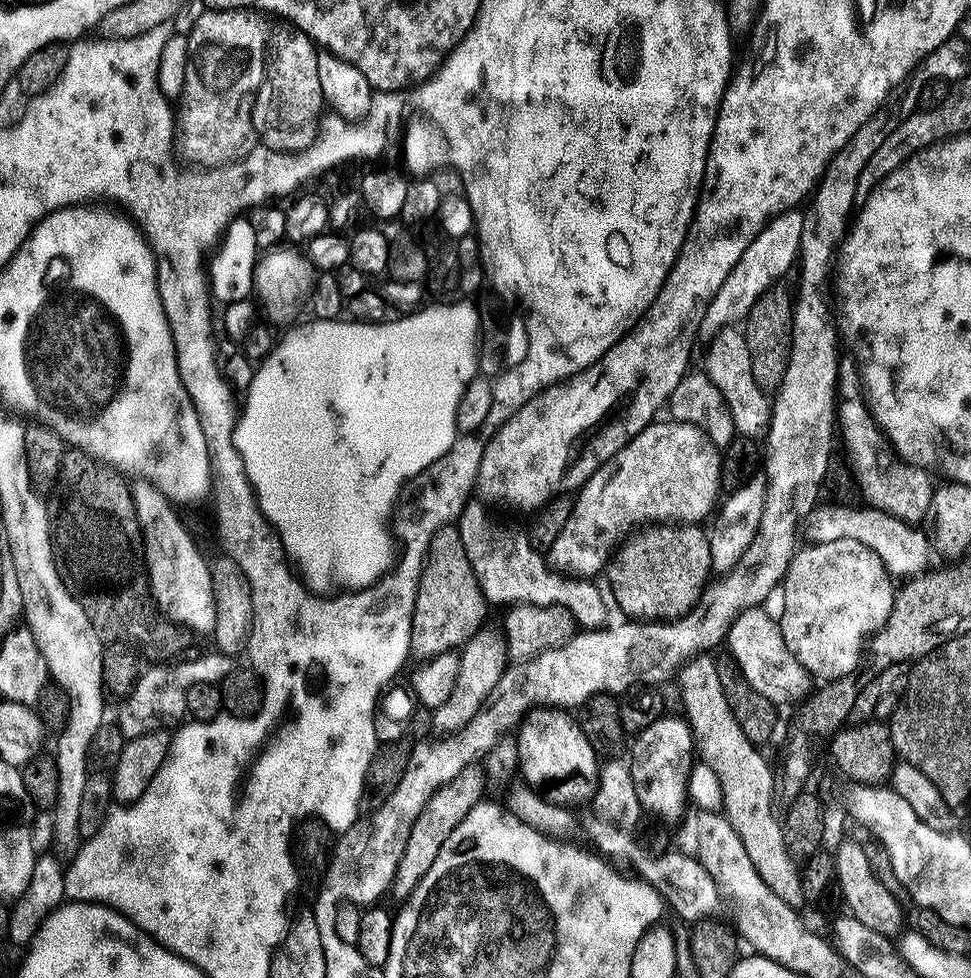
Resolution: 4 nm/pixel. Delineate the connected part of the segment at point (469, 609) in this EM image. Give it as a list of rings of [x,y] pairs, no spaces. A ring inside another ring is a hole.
[[[459,527],[438,529],[426,544],[426,555],[412,619],[412,656],[431,662],[437,656],[455,653],[460,644],[472,640],[487,618],[490,605],[467,557]],[[428,604],[432,604],[432,608],[428,608]],[[436,604],[440,604],[440,608],[436,608]]]

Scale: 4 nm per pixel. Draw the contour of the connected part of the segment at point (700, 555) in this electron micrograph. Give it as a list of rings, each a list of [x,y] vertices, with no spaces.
[[[656,522],[629,535],[606,569],[606,577],[612,583],[612,594],[616,598],[614,604],[632,620],[639,622],[673,622],[689,617],[696,603],[699,605],[705,599],[706,589],[714,576],[712,542],[709,533],[704,533],[701,528],[685,522]]]

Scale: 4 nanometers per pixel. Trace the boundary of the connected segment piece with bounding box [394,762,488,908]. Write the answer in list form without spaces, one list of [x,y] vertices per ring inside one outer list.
[[[481,763],[468,765],[458,778],[441,787],[435,793],[423,813],[417,817],[405,848],[405,856],[408,857],[408,862],[412,860],[412,866],[416,866],[418,878],[416,878],[412,888],[404,888],[404,890],[399,888],[395,892],[395,899],[402,903],[402,908],[412,908],[411,898],[418,891],[418,886],[422,886],[422,878],[428,879],[428,875],[432,876],[431,870],[432,867],[436,868],[436,863],[439,863],[438,854],[442,846],[448,843],[450,835],[462,824],[466,817],[481,805],[479,802],[484,796],[486,782],[488,783],[488,776]]]

